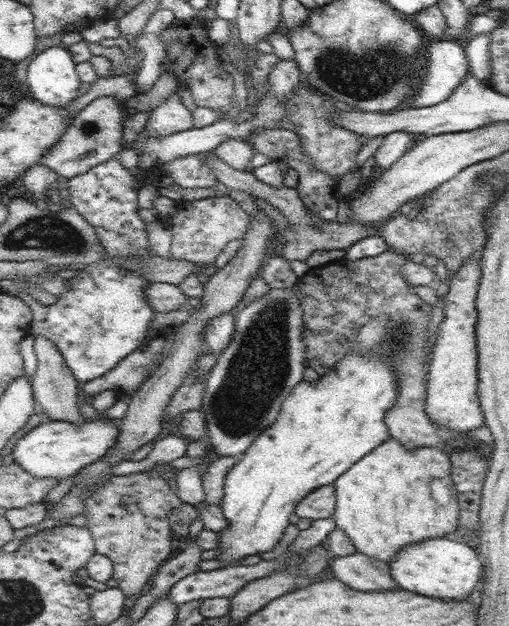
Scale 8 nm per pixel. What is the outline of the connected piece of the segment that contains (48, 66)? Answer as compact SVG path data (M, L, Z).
M61 45L48 48L28 64L26 86L34 100L46 106L66 106L78 96L81 80L76 72L76 62L70 52Z

